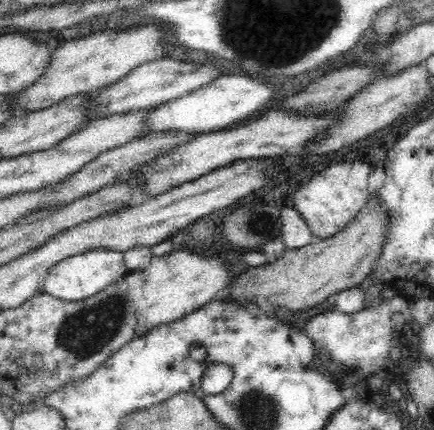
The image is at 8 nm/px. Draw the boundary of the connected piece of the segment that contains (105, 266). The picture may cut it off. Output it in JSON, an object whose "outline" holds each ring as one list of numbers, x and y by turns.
{"outline":[[91,249,85,254,75,255,60,260,54,267,49,268,41,282,41,292,47,292,57,299,79,301,90,298,98,291,105,289,111,282,126,275,124,256,117,251]]}

